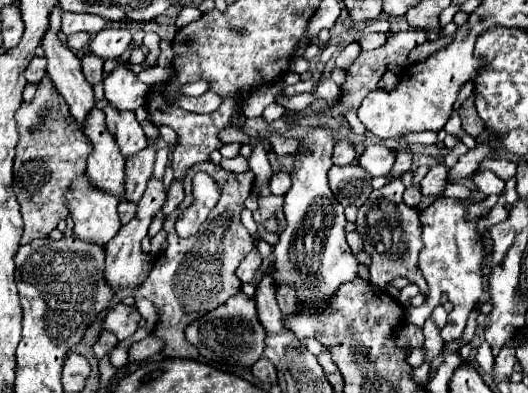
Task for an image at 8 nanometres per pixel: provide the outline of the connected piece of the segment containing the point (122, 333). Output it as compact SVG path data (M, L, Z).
M119 303L103 319L103 329L115 333L117 339L123 341L123 339L127 339L127 337L131 337L135 333L139 319L141 319L141 315L139 315L139 311L137 311L135 305L123 305L123 303Z

